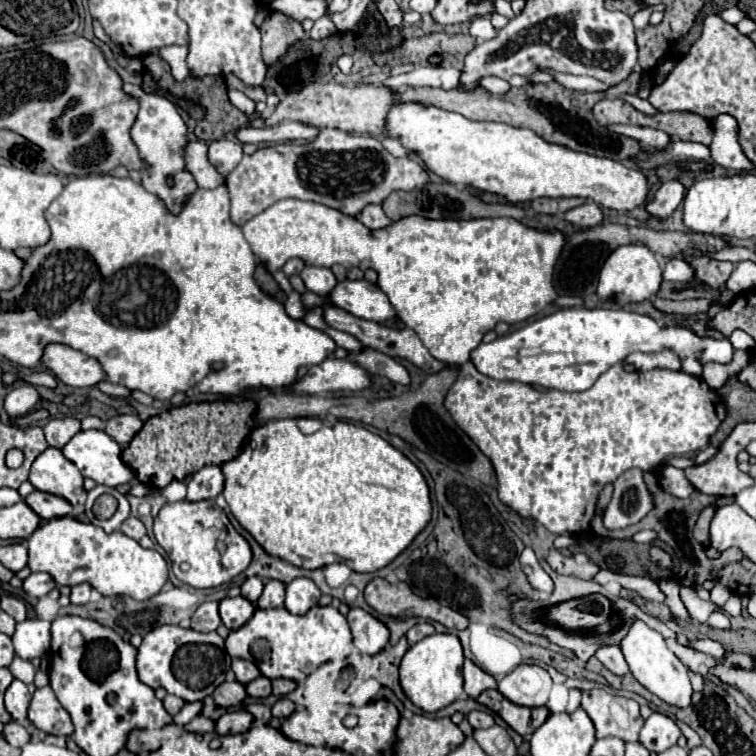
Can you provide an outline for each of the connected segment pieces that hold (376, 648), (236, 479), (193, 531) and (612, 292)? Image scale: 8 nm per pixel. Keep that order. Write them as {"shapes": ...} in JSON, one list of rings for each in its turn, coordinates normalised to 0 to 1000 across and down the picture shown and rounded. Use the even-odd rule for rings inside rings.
{"shapes":[[[[462,806],[459,821],[470,843],[470,853],[483,866],[501,864],[515,848],[515,832],[480,806]]],[[[378,553],[356,557],[351,562],[340,562],[337,567],[332,567],[329,578],[340,586],[337,594],[332,594],[329,586],[321,586],[319,599],[311,607],[306,607],[306,610],[300,610],[300,612],[292,615],[292,623],[298,628],[295,655],[298,655],[298,663],[303,668],[303,673],[306,673],[306,679],[319,692],[319,697],[327,700],[337,710],[337,716],[356,734],[364,734],[369,739],[380,739],[380,745],[388,745],[388,747],[401,750],[401,753],[422,753],[427,747],[435,747],[435,745],[448,742],[448,745],[456,745],[467,755],[493,758],[493,755],[509,750],[512,745],[517,745],[546,716],[546,710],[567,692],[567,687],[570,687],[567,644],[565,644],[560,628],[554,626],[554,620],[530,597],[525,597],[509,581],[504,581],[501,575],[491,573],[483,565],[475,565],[475,562],[467,562],[467,560],[459,560],[459,557],[443,557],[443,562],[427,560],[427,565],[419,573],[403,575],[403,573],[396,570],[393,554]]],[[[234,663],[213,671],[205,684],[202,705],[208,718],[218,726],[226,739],[226,750],[231,763],[253,776],[276,779],[290,776],[292,771],[306,769],[311,761],[324,755],[332,745],[332,724],[321,708],[311,702],[303,684],[295,673],[284,668],[284,663]],[[247,747],[245,753],[239,753]]],[[[821,324],[816,327],[795,353],[792,361],[792,380],[790,390],[795,396],[813,393],[819,403],[827,401],[845,401],[861,396],[874,374],[874,356],[866,345],[866,337],[853,324]]]]}

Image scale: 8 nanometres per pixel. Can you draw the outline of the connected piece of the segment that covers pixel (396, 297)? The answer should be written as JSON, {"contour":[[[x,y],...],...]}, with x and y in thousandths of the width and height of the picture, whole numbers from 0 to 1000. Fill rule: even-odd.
{"contour":[[[374,263],[364,271],[358,271],[356,276],[351,276],[348,282],[343,282],[337,290],[327,292],[321,298],[321,311],[327,316],[327,321],[332,324],[335,329],[335,337],[353,351],[353,356],[361,361],[366,356],[372,356],[377,351],[380,343],[385,340],[396,340],[401,343],[406,351],[422,351],[422,353],[438,353],[440,348],[451,348],[456,353],[467,351],[467,353],[475,353],[475,356],[496,356],[501,369],[499,369],[499,377],[507,380],[507,388],[515,393],[522,414],[528,417],[528,422],[541,433],[546,435],[554,448],[560,451],[560,456],[565,459],[565,464],[583,480],[615,480],[620,478],[623,472],[623,464],[636,454],[639,443],[652,438],[655,430],[660,425],[668,425],[668,427],[689,427],[689,425],[697,425],[700,419],[708,419],[710,414],[716,414],[724,403],[734,401],[737,398],[737,385],[731,382],[731,356],[734,356],[734,348],[750,321],[750,313],[745,306],[737,306],[737,303],[724,303],[724,306],[716,306],[716,303],[705,303],[705,300],[697,300],[692,295],[687,295],[684,290],[676,290],[676,287],[655,287],[655,290],[620,290],[620,292],[604,292],[604,290],[562,290],[562,287],[554,287],[554,284],[541,284],[541,287],[533,287],[528,292],[520,292],[517,298],[507,300],[507,303],[488,303],[483,300],[480,295],[475,295],[475,290],[470,287],[462,287],[462,284],[454,284],[451,279],[443,279],[433,271],[425,271],[425,269],[417,269],[417,266],[398,266],[398,263]]]}

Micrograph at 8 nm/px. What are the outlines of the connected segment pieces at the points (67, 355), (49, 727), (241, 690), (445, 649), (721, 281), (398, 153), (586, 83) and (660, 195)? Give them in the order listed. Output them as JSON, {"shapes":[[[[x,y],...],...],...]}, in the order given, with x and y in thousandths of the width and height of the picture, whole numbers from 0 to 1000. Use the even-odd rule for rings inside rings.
{"shapes":[[[[81,454],[60,456],[54,485],[60,491],[67,491],[91,512],[123,512],[128,504],[139,501],[128,475]]],[[[65,906],[44,917],[44,925],[38,933],[38,954],[49,964],[67,970],[67,972],[94,972],[97,970],[97,956],[91,951],[91,943],[81,935],[81,930],[75,927]]],[[[298,901],[284,911],[282,922],[290,935],[300,938],[300,935],[316,933],[327,922],[327,914],[324,914],[324,906],[319,906],[316,901]]],[[[573,837],[536,864],[530,880],[528,880],[528,903],[533,909],[533,917],[541,922],[546,933],[565,943],[575,943],[591,933],[597,933],[607,919],[612,917],[612,858],[604,840],[597,837]]],[[[906,337],[903,345],[909,351],[914,351],[917,356],[917,369],[914,374],[927,374],[927,377],[938,377],[940,382],[948,382],[951,377],[959,377],[959,372],[964,369],[970,351],[962,345],[948,345],[940,343],[938,337]]],[[[507,181],[507,194],[517,202],[517,205],[522,205],[522,208],[538,208],[541,205],[541,200],[525,187],[525,184],[520,184],[520,181]]],[[[716,91],[726,99],[731,99],[731,104],[737,104],[742,112],[753,115],[753,118],[763,118],[763,120],[800,120],[803,112],[795,110],[792,104],[784,102],[761,102],[761,99],[747,99],[747,97],[737,97],[731,91]]],[[[896,237],[880,239],[869,250],[866,261],[856,269],[856,279],[869,290],[880,290],[898,274],[903,261],[906,261],[906,247],[901,239],[896,239]]]]}

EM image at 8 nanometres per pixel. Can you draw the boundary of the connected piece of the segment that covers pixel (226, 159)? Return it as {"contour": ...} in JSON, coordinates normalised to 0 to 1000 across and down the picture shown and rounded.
{"contour":[[[290,184],[276,189],[276,210],[292,231],[303,231],[313,221],[319,208],[321,208],[319,192],[311,187]]]}

